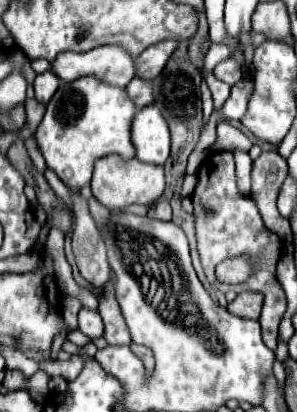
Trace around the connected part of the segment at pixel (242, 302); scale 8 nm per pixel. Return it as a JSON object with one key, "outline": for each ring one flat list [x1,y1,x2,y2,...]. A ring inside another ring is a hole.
{"outline":[[245,292,238,294,232,304,228,304,228,312,240,318,250,318,258,320,260,310,262,310,262,300,264,296,260,292]]}

